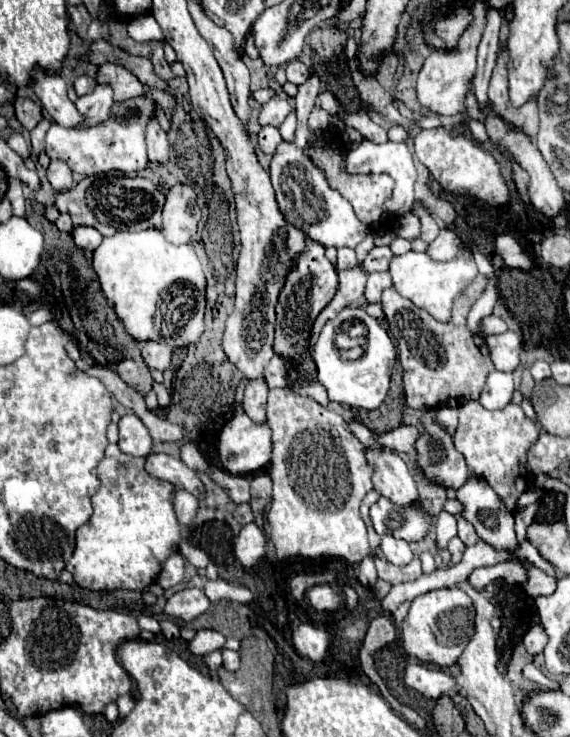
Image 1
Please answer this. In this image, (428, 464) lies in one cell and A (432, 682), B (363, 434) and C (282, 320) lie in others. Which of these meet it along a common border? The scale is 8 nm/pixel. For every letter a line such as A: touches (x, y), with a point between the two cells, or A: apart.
A: apart
B: apart
C: apart

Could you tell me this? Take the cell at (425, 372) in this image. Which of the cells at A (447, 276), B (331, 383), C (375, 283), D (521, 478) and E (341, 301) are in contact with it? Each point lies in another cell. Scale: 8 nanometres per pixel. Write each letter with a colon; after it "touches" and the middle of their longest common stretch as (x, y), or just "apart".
A: touches (427, 311)
B: touches (393, 342)
C: touches (382, 291)
D: touches (468, 401)
E: apart

